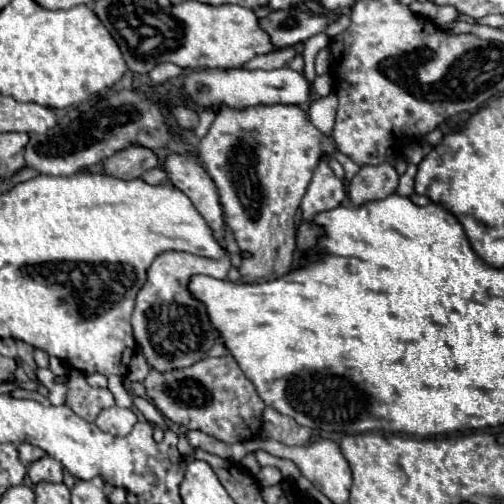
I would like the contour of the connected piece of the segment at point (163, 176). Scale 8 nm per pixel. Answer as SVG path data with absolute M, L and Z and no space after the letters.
M157 167L157 169L151 169L149 173L143 173L141 179L149 181L151 185L159 185L159 183L167 183L169 175L167 175L167 171L163 167Z

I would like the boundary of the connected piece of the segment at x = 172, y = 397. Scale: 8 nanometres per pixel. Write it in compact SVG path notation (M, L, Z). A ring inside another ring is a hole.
M231 355L205 357L205 361L199 361L189 369L177 369L177 373L153 373L151 369L143 385L147 389L147 397L167 419L185 425L187 429L203 431L217 441L249 441L261 427L265 403Z

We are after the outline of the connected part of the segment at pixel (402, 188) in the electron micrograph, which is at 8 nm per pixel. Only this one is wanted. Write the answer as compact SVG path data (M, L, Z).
M409 165L407 171L405 171L405 175L401 175L399 187L397 187L397 195L409 197L413 193L413 177L415 177L415 171L417 171L417 167L415 165Z

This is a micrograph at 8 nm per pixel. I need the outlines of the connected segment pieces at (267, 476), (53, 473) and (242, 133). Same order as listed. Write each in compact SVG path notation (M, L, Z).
M261 467L259 475L257 475L257 481L261 483L261 487L271 487L271 485L277 485L281 479L283 479L283 477L281 477L279 469L275 469L275 467Z
M43 457L41 461L35 461L31 467L29 467L29 477L31 481L37 485L41 481L47 481L47 483L61 483L63 479L63 467L59 461L55 461L53 457Z
M259 105L249 109L221 107L209 133L199 141L199 157L203 167L219 189L219 199L225 211L225 221L231 227L241 251L249 251L251 257L243 259L239 273L245 283L263 283L287 275L295 261L295 215L299 203L307 191L313 169L319 163L321 131L309 121L307 113L297 105Z

